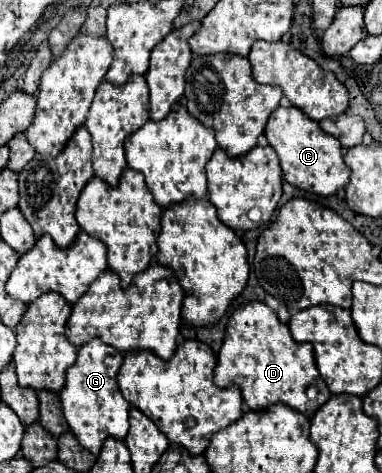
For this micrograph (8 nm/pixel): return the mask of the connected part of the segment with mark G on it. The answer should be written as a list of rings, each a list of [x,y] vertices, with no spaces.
[[[98,337],[84,343],[78,349],[76,363],[66,371],[66,385],[60,391],[60,403],[70,431],[78,437],[80,445],[90,453],[98,455],[106,437],[124,439],[128,431],[128,411],[130,403],[122,397],[116,383],[118,369],[122,365],[122,353],[116,347],[102,343]]]

